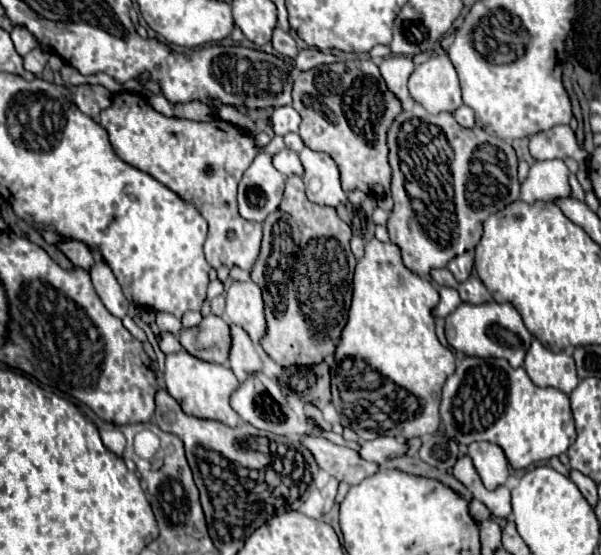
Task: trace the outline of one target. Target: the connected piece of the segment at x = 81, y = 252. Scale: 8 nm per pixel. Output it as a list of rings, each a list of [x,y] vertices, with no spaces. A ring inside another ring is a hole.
[[[64,241],[64,243],[58,243],[58,247],[76,267],[82,267],[88,271],[94,265],[94,257],[92,257],[92,251],[88,245],[84,245],[80,241]]]

